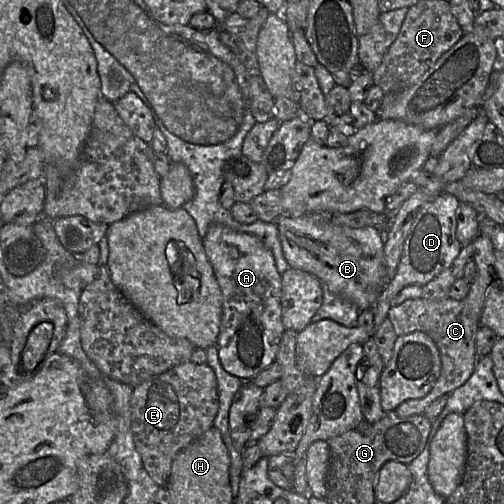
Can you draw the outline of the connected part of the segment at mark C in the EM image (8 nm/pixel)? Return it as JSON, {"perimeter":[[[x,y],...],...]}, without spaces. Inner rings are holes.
{"perimeter":[[[421,297],[408,299],[399,305],[391,306],[387,318],[390,319],[398,336],[422,331],[431,337],[439,350],[441,371],[431,390],[421,398],[405,400],[395,409],[401,417],[423,414],[435,399],[452,393],[472,375],[479,359],[475,350],[475,342],[480,320],[472,315],[469,304],[465,300],[455,300],[451,297],[442,300],[427,300]]]}

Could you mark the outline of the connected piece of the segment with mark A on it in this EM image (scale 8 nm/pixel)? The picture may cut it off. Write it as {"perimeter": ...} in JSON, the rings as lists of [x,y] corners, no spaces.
{"perimeter":[[[211,224],[202,238],[222,295],[217,349],[225,371],[242,381],[252,380],[276,359],[285,330],[282,323],[281,275],[273,254],[255,235]]]}

